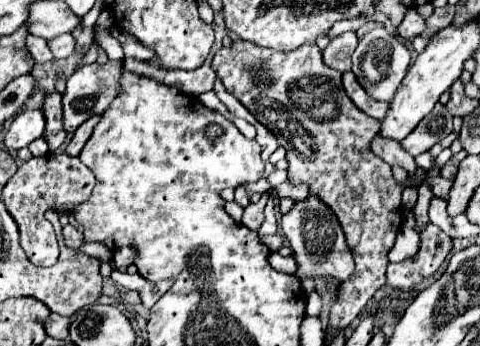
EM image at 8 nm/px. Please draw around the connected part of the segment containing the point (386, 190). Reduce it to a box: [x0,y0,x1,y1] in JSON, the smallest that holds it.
[212,40,414,330]

